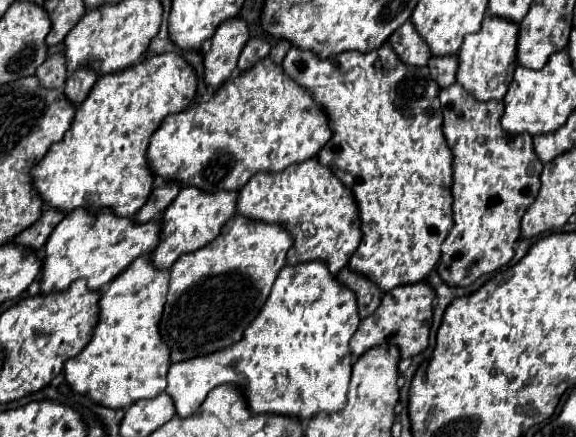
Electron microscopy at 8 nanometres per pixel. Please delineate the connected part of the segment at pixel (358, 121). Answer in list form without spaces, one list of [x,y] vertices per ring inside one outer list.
[[[381,45],[377,51],[371,51],[369,55],[357,55],[357,51],[349,51],[349,53],[341,53],[341,55],[335,55],[333,59],[313,59],[313,55],[309,55],[309,51],[289,51],[283,59],[283,71],[285,75],[289,75],[297,85],[305,87],[305,91],[309,91],[313,95],[313,101],[325,111],[327,119],[329,119],[329,129],[333,131],[331,139],[323,145],[323,149],[317,153],[317,161],[323,165],[323,167],[329,167],[333,169],[331,173],[335,173],[345,187],[349,187],[349,191],[353,193],[355,201],[357,201],[357,207],[359,207],[359,219],[361,219],[361,233],[363,233],[363,239],[357,247],[357,251],[353,253],[353,257],[349,259],[349,269],[367,277],[369,281],[373,281],[383,293],[399,287],[399,285],[409,285],[409,283],[419,283],[423,281],[431,271],[433,267],[437,265],[439,261],[439,255],[441,255],[441,243],[445,239],[445,235],[449,233],[449,227],[453,227],[453,211],[451,211],[451,203],[453,203],[453,197],[451,197],[451,161],[453,161],[453,155],[445,143],[445,137],[441,135],[441,105],[437,103],[437,95],[439,95],[439,87],[433,83],[433,79],[429,77],[429,69],[427,67],[409,67],[409,65],[403,65],[397,55],[393,55],[393,51],[389,51],[389,45]]]

